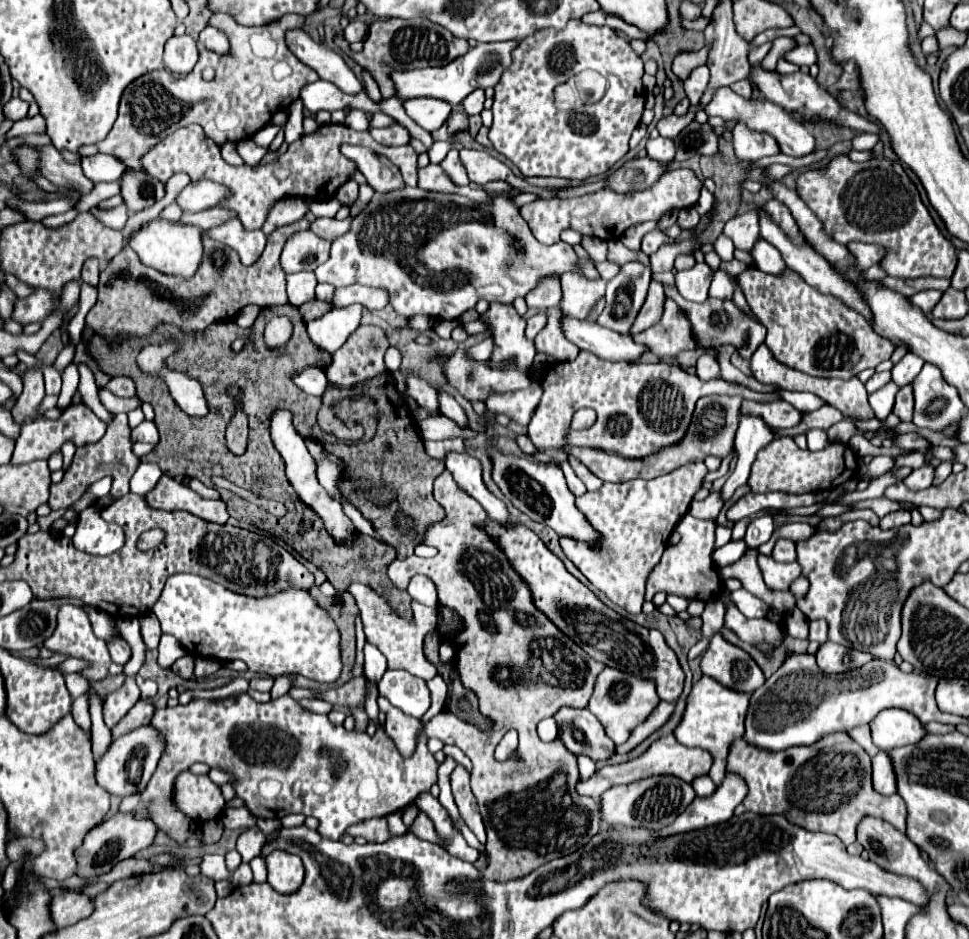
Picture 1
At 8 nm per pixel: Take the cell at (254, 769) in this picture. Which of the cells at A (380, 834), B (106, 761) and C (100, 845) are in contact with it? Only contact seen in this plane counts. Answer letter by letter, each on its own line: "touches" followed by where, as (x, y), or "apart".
A: touches (362, 821)
B: touches (161, 756)
C: touches (155, 823)

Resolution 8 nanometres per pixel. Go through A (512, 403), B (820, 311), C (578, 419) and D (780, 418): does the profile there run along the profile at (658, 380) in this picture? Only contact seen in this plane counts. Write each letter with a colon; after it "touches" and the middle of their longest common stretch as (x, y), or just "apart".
A: touches (540, 397)
B: apart
C: touches (589, 426)
D: touches (761, 402)

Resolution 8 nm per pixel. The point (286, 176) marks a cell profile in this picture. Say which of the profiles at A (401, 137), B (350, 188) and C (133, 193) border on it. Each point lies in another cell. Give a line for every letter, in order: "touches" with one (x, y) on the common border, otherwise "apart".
A: touches (384, 144)
B: touches (341, 186)
C: touches (155, 177)

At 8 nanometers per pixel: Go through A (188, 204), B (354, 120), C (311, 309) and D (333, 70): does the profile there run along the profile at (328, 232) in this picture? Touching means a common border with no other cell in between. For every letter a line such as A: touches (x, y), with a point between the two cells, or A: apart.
A: apart
B: apart
C: apart
D: apart

